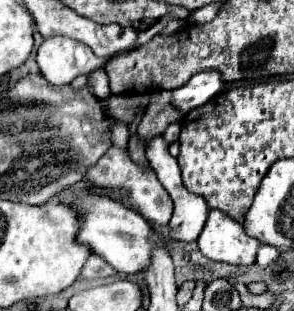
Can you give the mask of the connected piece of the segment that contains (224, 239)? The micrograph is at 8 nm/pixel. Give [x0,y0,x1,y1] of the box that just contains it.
[198,210,260,264]

